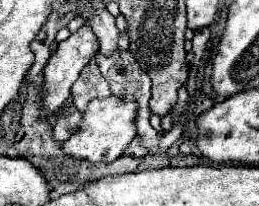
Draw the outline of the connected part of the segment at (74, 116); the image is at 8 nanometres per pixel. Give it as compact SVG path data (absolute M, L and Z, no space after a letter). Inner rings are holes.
M71 107L71 113L69 113L69 117L61 117L61 119L57 119L55 123L53 123L53 139L55 141L65 141L65 139L69 139L69 135L73 133L73 131L77 131L77 127L81 127L81 113L75 109L75 107Z

